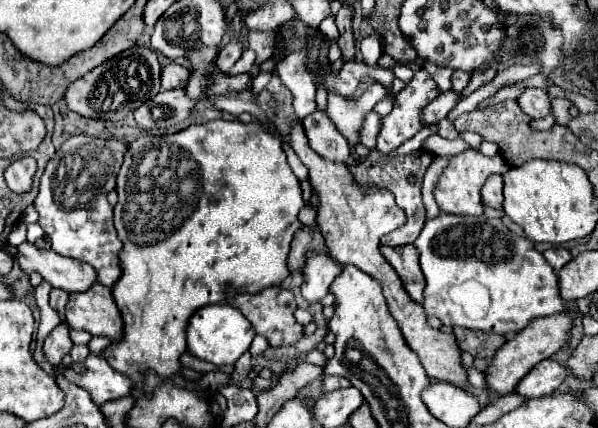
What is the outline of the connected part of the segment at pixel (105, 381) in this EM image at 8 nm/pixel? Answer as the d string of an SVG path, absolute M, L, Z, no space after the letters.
M88 355L86 375L76 375L72 369L64 369L64 375L84 387L96 405L112 399L120 399L132 393L132 381L126 375L114 371L104 357Z

